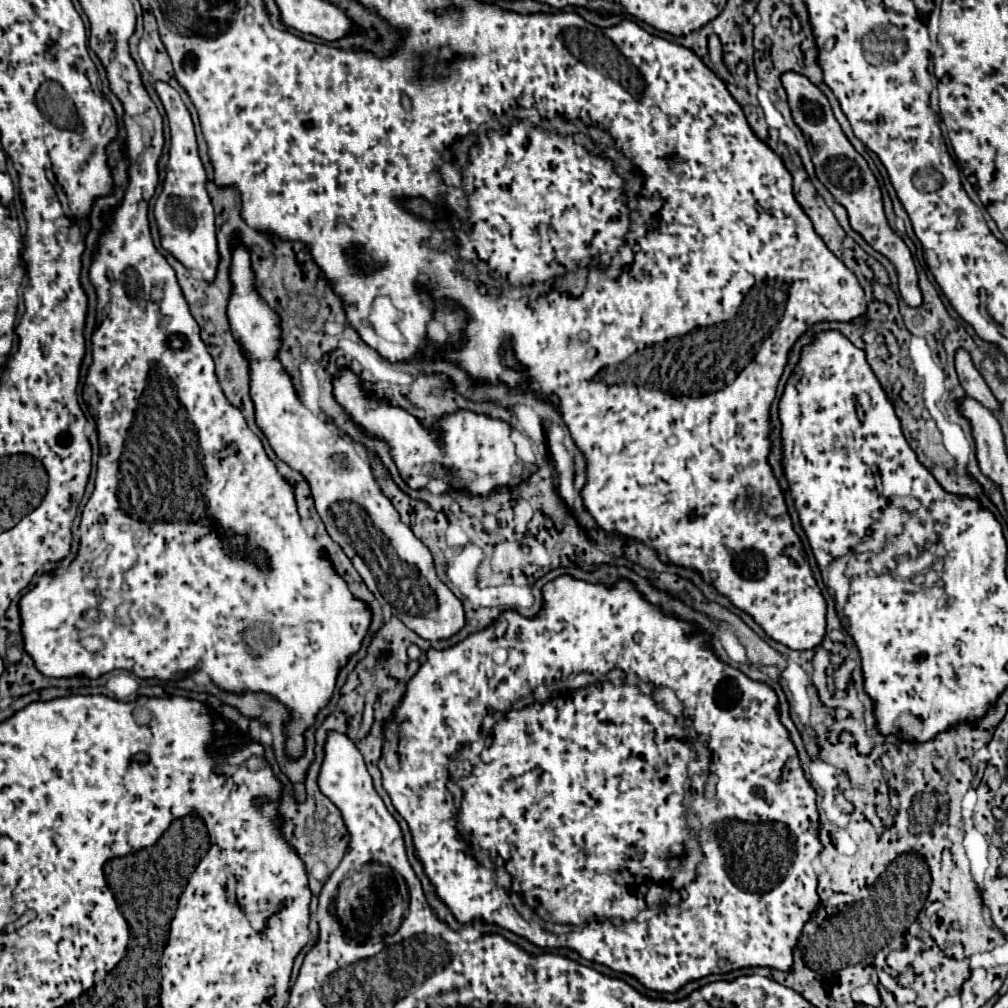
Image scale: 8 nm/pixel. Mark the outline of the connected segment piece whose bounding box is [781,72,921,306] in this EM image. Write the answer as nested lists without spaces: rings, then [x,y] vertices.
[[[785,72],[781,76],[781,84],[789,96],[789,108],[791,108],[795,124],[801,128],[803,134],[809,136],[809,140],[813,144],[811,160],[815,164],[817,178],[833,194],[835,202],[845,206],[849,224],[853,226],[853,230],[859,232],[867,240],[867,244],[873,246],[873,250],[881,252],[895,264],[897,274],[899,274],[899,292],[901,292],[903,300],[909,306],[919,306],[921,290],[917,286],[917,270],[911,260],[911,252],[905,246],[905,242],[899,236],[895,236],[895,232],[887,224],[887,218],[883,214],[881,190],[879,190],[879,184],[877,184],[873,172],[869,170],[865,158],[861,154],[857,154],[855,148],[851,146],[851,142],[845,138],[839,122],[835,120],[835,116],[831,112],[827,98],[815,84],[811,84],[803,74],[797,74],[797,72]]]

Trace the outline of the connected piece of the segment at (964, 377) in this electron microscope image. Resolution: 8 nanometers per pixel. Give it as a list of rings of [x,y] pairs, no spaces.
[[[959,348],[959,350],[955,352],[955,368],[957,368],[957,374],[959,374],[959,382],[961,382],[961,386],[963,386],[963,390],[965,390],[965,394],[967,394],[969,398],[979,400],[979,402],[981,402],[985,408],[989,408],[989,410],[997,410],[997,408],[999,408],[999,404],[997,404],[995,396],[991,394],[989,386],[985,384],[983,376],[981,376],[979,370],[973,366],[971,356],[969,356],[967,350]]]

